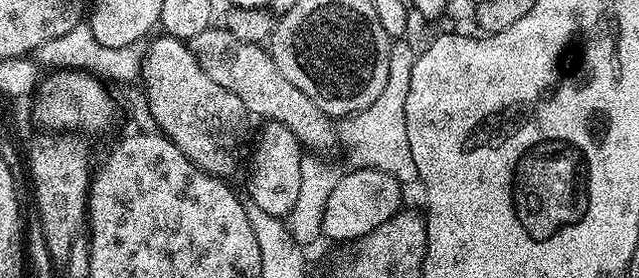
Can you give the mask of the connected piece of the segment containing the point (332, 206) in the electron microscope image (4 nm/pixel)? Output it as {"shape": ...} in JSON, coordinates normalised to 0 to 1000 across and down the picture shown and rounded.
{"shape":[[[560,601],[546,619],[546,629],[534,626],[529,665],[523,665],[523,694],[516,694],[516,723],[510,723],[510,766],[504,781],[505,856],[540,881],[577,845],[592,824],[592,809],[610,795],[610,781],[628,755],[631,730],[626,727],[632,716],[634,687],[610,622],[588,601]]]}

